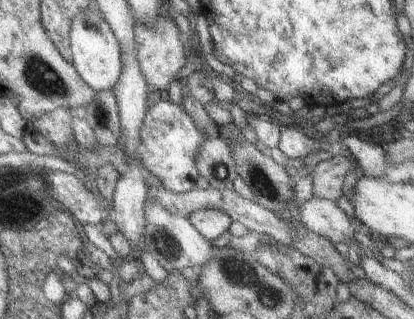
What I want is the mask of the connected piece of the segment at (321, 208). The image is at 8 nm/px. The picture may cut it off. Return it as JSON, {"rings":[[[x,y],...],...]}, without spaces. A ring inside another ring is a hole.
{"rings":[[[316,196],[302,201],[298,221],[312,233],[326,238],[329,243],[349,243],[354,237],[350,216],[336,201]]]}

